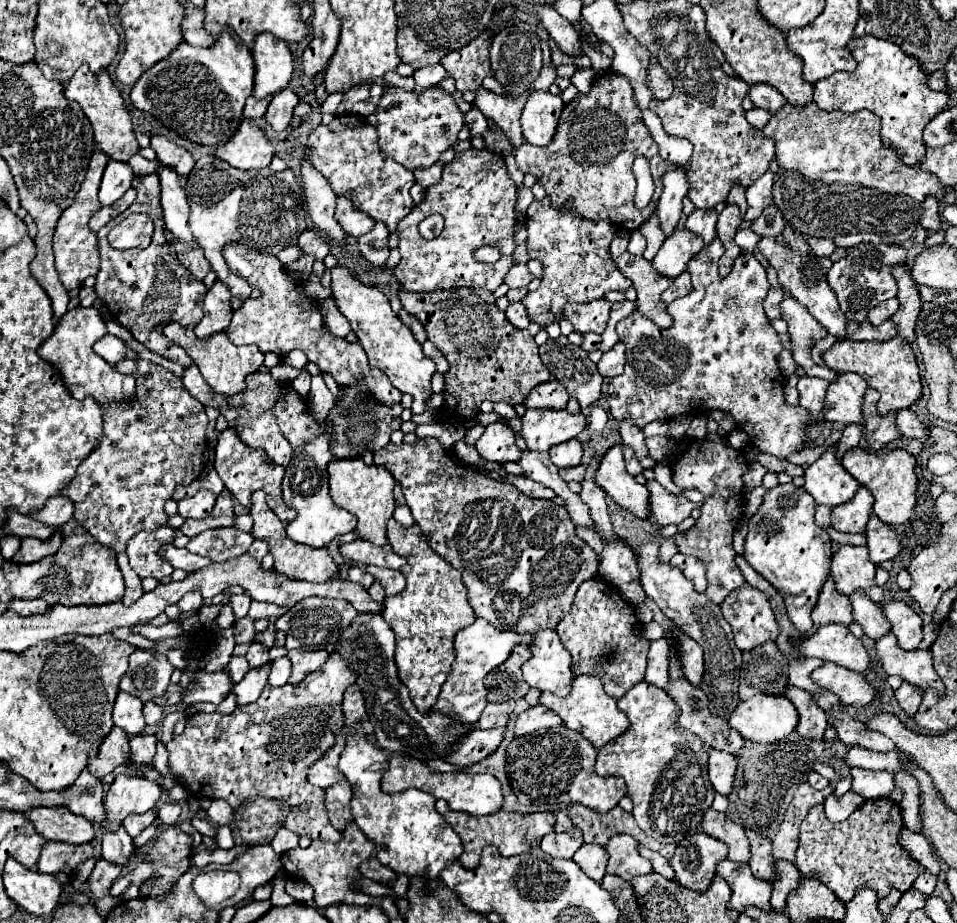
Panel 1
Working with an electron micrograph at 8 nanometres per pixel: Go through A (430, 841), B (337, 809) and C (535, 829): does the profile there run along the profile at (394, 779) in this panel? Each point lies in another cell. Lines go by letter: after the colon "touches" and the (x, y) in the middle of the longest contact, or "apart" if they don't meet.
A: touches (403, 790)
B: apart
C: touches (468, 812)

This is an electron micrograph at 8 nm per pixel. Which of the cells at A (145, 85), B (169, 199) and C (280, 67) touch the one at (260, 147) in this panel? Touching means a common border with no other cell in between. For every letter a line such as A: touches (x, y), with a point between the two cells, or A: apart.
A: touches (232, 135)
B: apart
C: apart

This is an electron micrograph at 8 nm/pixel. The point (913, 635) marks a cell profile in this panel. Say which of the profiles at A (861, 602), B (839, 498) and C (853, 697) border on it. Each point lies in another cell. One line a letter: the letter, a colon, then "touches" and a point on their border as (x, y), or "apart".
A: touches (886, 618)
B: apart
C: apart

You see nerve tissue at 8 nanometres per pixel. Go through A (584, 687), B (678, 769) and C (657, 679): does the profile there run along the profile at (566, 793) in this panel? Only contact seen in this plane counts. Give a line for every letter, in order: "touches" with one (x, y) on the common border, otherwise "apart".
A: touches (582, 736)
B: touches (610, 775)
C: apart

